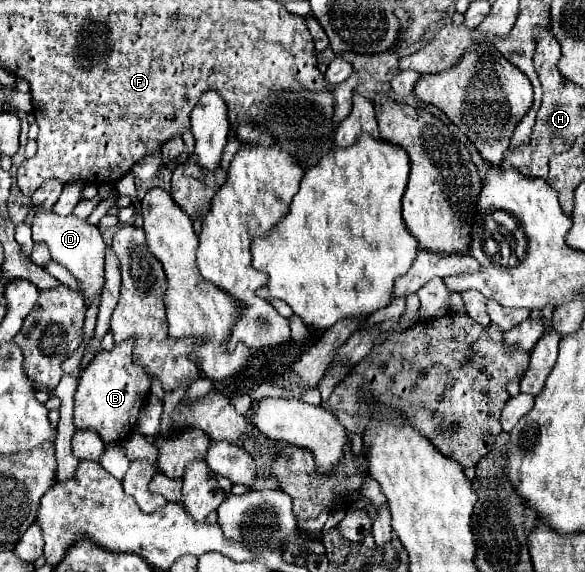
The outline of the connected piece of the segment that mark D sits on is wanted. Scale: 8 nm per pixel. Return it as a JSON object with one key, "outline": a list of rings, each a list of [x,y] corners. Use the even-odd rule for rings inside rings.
{"outline":[[[43,208],[35,210],[31,228],[33,228],[33,244],[41,242],[41,244],[49,246],[51,258],[55,262],[59,262],[61,266],[65,266],[81,282],[81,288],[85,292],[85,304],[89,306],[93,302],[93,296],[99,294],[99,290],[101,290],[101,286],[105,282],[105,276],[103,276],[105,242],[101,238],[99,228],[91,226],[87,220],[77,218],[73,214],[59,216],[59,214],[55,214],[51,210],[43,210]]]}

